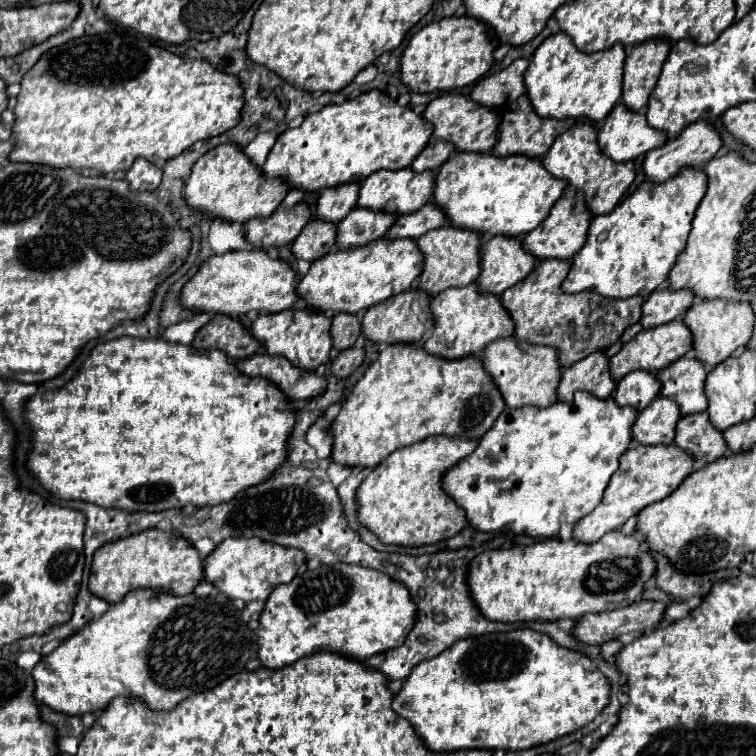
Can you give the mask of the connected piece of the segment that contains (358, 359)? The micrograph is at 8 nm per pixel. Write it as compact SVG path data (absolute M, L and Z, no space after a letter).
M350 347L346 351L342 351L334 361L332 361L332 375L338 379L346 379L348 375L352 375L352 371L364 361L364 349L356 349Z

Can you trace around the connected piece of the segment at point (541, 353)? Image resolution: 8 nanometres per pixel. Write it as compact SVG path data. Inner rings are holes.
M496 339L484 349L480 357L484 371L492 377L506 407L516 409L524 405L548 407L556 403L556 383L560 381L560 365L556 363L556 351L550 347L528 347L528 343L516 343L516 339Z

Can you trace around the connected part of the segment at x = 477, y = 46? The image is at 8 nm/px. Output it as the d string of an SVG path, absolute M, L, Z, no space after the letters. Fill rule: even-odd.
M466 15L430 23L410 37L400 57L400 81L414 93L454 91L466 87L490 69L496 45L498 43L488 33L488 27Z

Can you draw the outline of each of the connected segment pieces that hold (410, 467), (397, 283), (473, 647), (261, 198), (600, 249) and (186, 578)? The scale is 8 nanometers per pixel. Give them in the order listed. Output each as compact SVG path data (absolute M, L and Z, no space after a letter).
M432 437L424 443L396 449L396 453L388 455L376 469L372 469L356 489L358 521L386 545L422 547L454 537L466 527L466 519L464 511L460 511L442 491L440 479L446 469L470 455L476 449L476 443L476 439Z
M378 239L366 247L334 251L310 265L310 271L298 283L298 295L308 303L308 309L316 313L350 313L356 315L362 309L368 309L376 303L386 301L392 295L404 293L422 273L422 257L418 253L416 241L398 239L386 243Z
M528 627L508 631L508 633L490 633L490 635L480 635L480 637L470 637L470 639L456 641L452 647L448 647L446 651L436 655L436 659L426 659L424 663L418 663L412 669L412 673L406 677L402 689L394 695L394 701L392 701L392 709L400 717L404 717L404 719L408 719L412 723L416 735L434 753L450 753L450 751L460 751L460 749L488 749L488 751L496 751L496 749L504 749L504 751L530 749L530 747L554 741L560 735L568 735L568 733L572 733L576 729L582 729L606 705L608 705L608 679L590 663L590 659L586 655L582 655L582 653L576 653L576 651L570 651L570 649L564 649L564 647L556 645L544 633L536 633L536 631L528 629Z
M224 143L204 153L192 167L184 183L184 199L190 209L210 215L212 219L228 223L246 223L250 219L268 219L288 193L288 185L282 179L268 179L262 171L246 159L240 147Z
M680 171L676 179L668 179L660 187L642 183L632 195L620 201L612 213L592 219L584 247L572 257L570 273L562 283L564 293L596 291L612 299L628 299L632 295L648 297L662 285L676 257L682 253L694 211L706 193L706 175L698 171Z
M148 529L100 547L92 559L88 589L92 595L116 603L128 591L154 589L172 595L186 595L202 581L202 559L188 541L176 533Z

